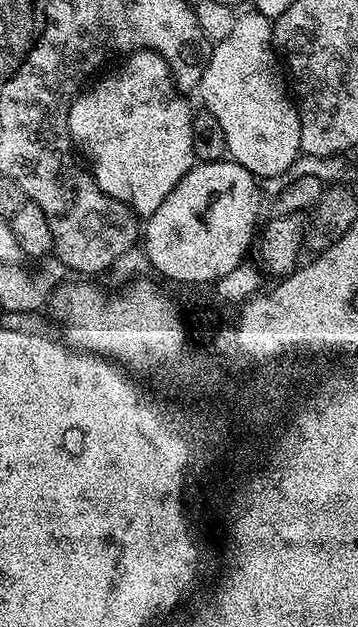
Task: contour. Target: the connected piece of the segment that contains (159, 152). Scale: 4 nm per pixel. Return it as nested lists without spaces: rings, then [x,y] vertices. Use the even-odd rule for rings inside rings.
[[[141,49],[139,53],[131,54],[123,62],[123,65],[124,70],[121,73],[116,73],[113,77],[101,76],[99,78],[99,81],[101,81],[98,85],[94,86],[93,89],[91,87],[87,88],[77,96],[68,112],[68,130],[70,131],[73,142],[79,148],[81,145],[84,148],[85,155],[92,160],[90,172],[95,177],[98,187],[102,187],[102,191],[106,196],[113,197],[129,205],[137,218],[147,219],[151,213],[158,211],[158,207],[162,207],[162,199],[166,199],[166,195],[170,195],[170,191],[174,191],[174,187],[178,182],[192,170],[193,165],[197,164],[196,152],[194,151],[194,131],[192,130],[194,109],[188,106],[188,101],[184,98],[187,96],[181,90],[177,89],[175,81],[172,80],[172,73],[168,69],[168,64],[160,58],[159,53],[150,49]]]

